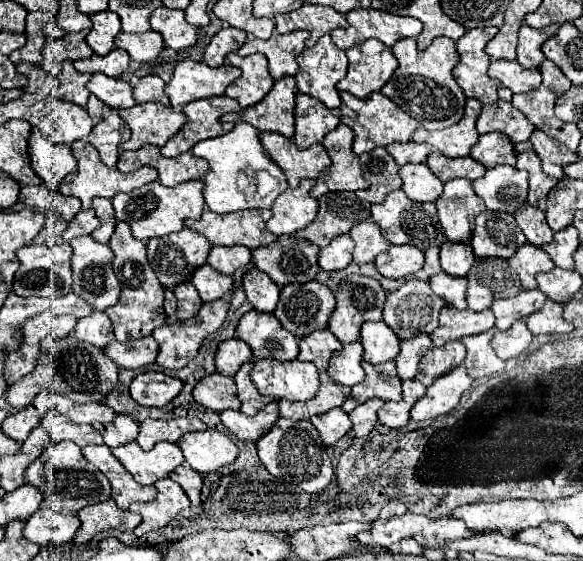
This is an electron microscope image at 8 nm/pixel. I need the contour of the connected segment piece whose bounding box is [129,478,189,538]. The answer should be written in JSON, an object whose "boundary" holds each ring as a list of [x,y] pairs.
{"boundary":[[[171,478],[159,480],[155,484],[155,488],[157,488],[155,500],[137,502],[137,504],[129,506],[131,512],[137,512],[143,516],[141,524],[133,530],[135,536],[139,536],[139,538],[147,532],[155,532],[155,530],[165,528],[181,510],[185,510],[189,506],[187,494]]]}

